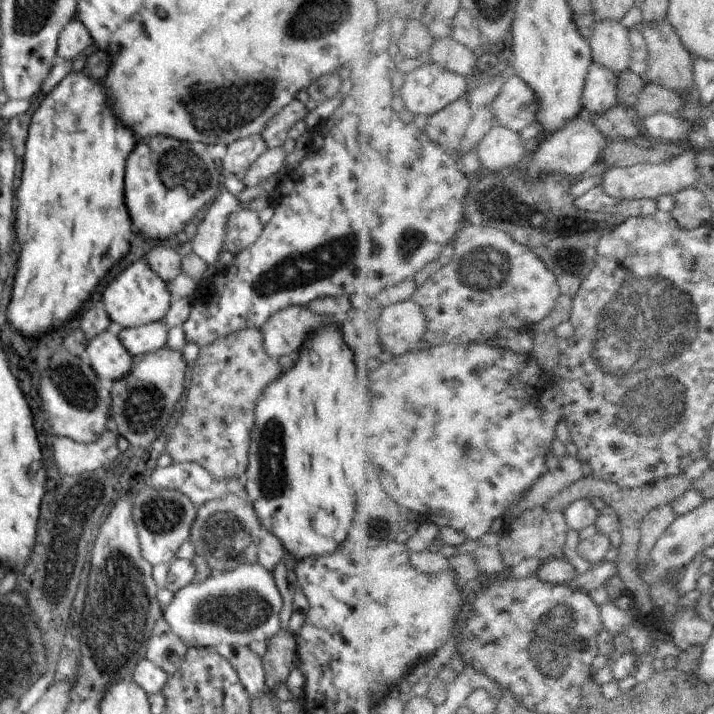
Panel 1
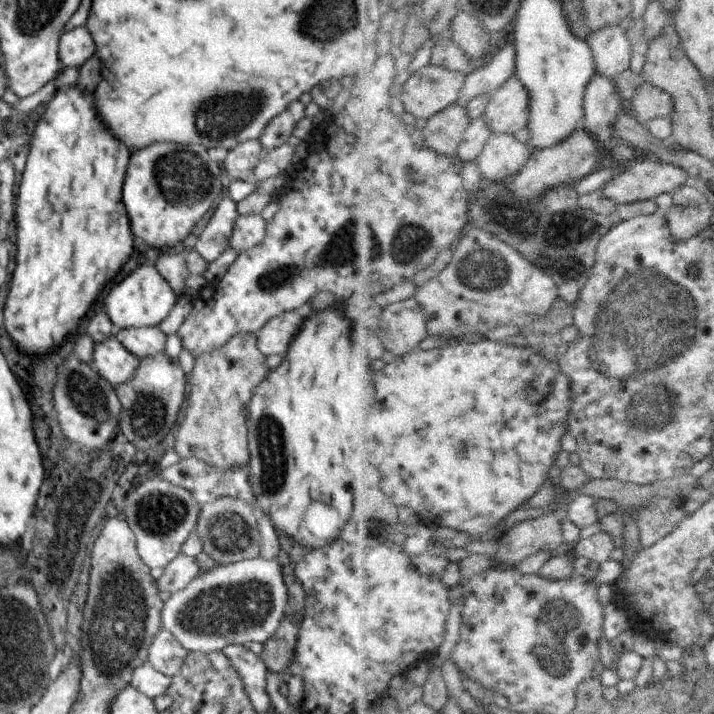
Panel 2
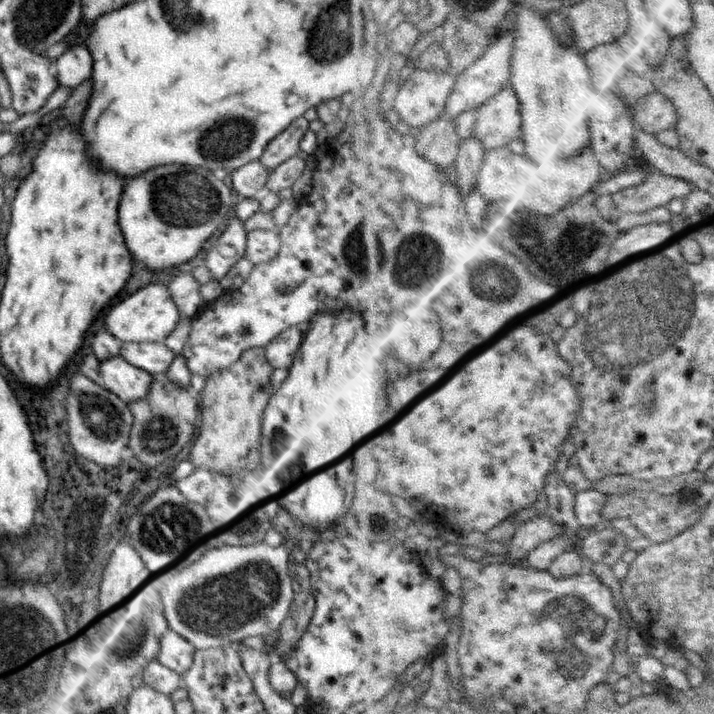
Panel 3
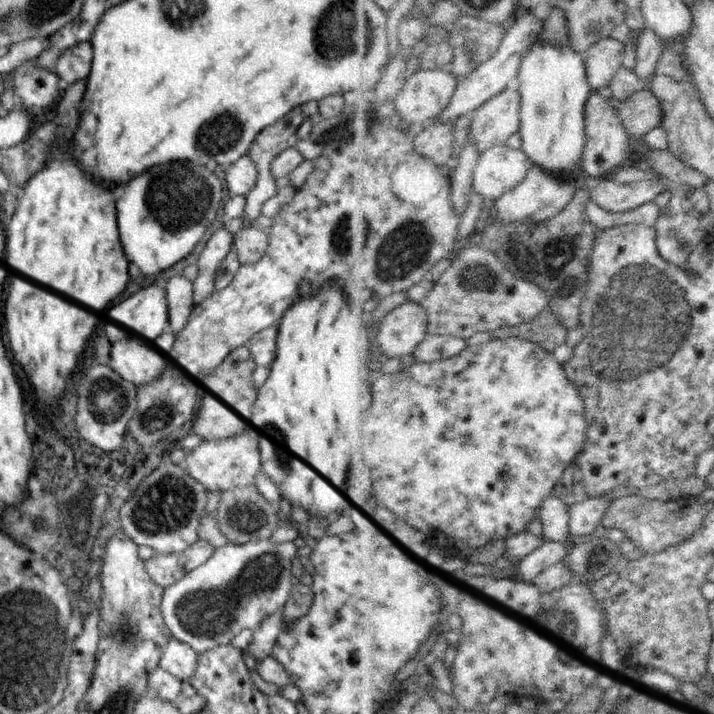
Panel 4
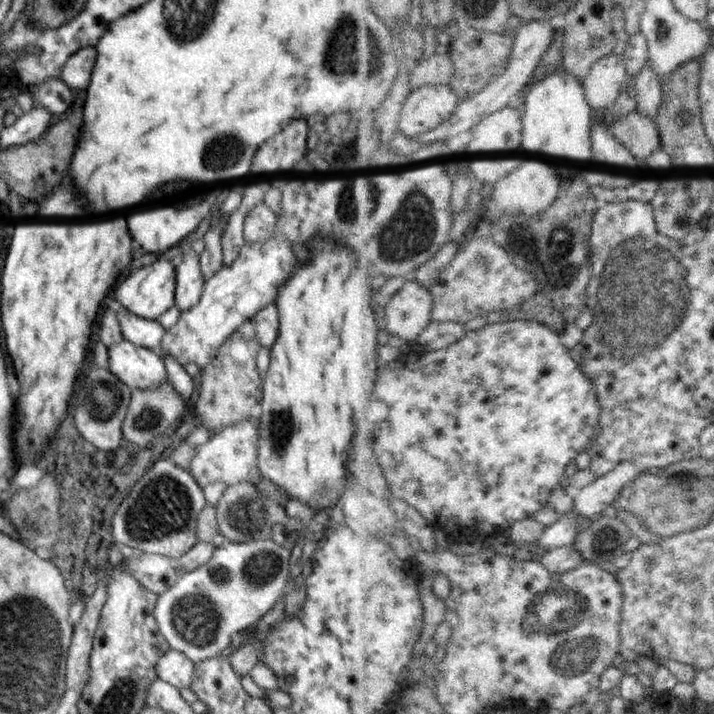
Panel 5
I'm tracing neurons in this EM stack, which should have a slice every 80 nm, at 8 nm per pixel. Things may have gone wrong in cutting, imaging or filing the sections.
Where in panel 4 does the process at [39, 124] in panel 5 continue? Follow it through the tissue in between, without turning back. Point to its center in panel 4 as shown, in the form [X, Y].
[5, 133]

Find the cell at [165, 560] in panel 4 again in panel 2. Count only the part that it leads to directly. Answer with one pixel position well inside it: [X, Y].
[177, 575]

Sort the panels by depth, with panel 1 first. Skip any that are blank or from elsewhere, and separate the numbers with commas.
1, 2, 3, 4, 5

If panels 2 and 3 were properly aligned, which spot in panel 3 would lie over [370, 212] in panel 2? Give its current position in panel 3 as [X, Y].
[377, 226]

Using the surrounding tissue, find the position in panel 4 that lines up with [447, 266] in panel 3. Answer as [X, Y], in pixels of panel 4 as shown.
[432, 253]

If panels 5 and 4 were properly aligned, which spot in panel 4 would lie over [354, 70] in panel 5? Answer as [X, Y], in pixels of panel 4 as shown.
[351, 58]

